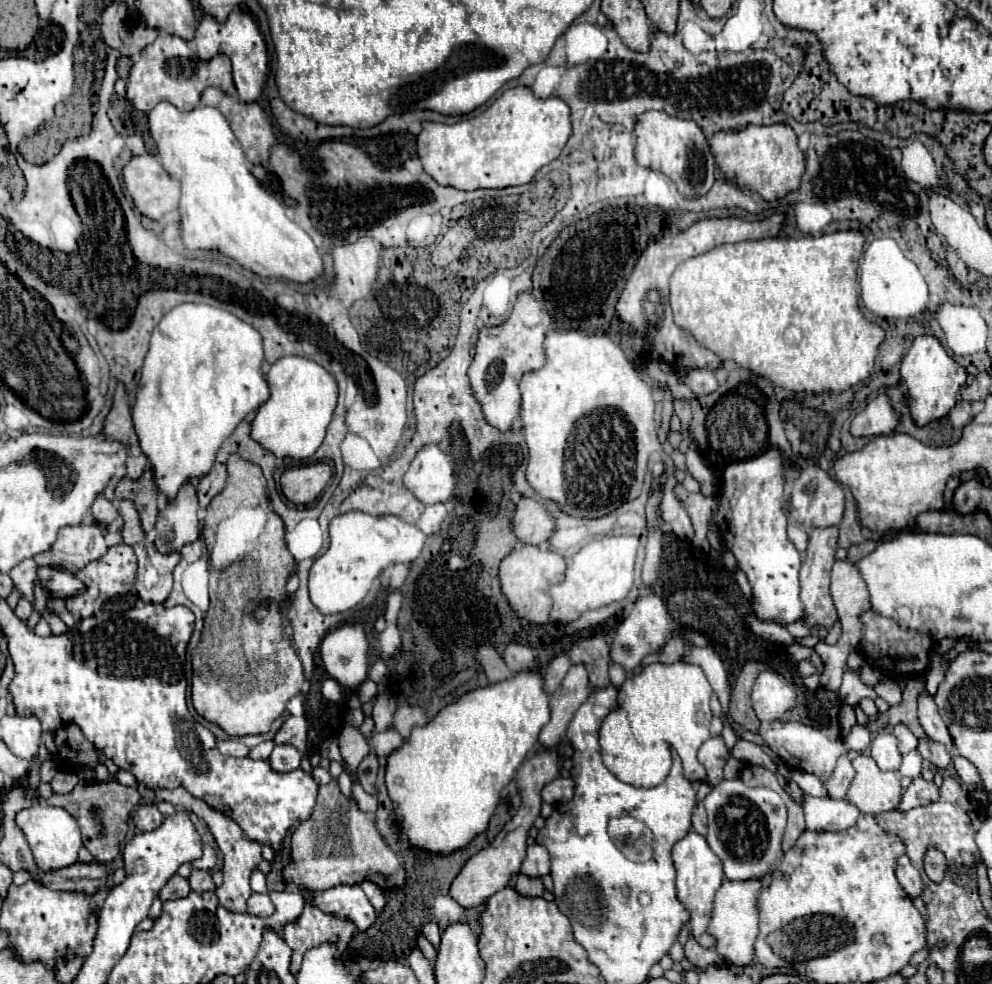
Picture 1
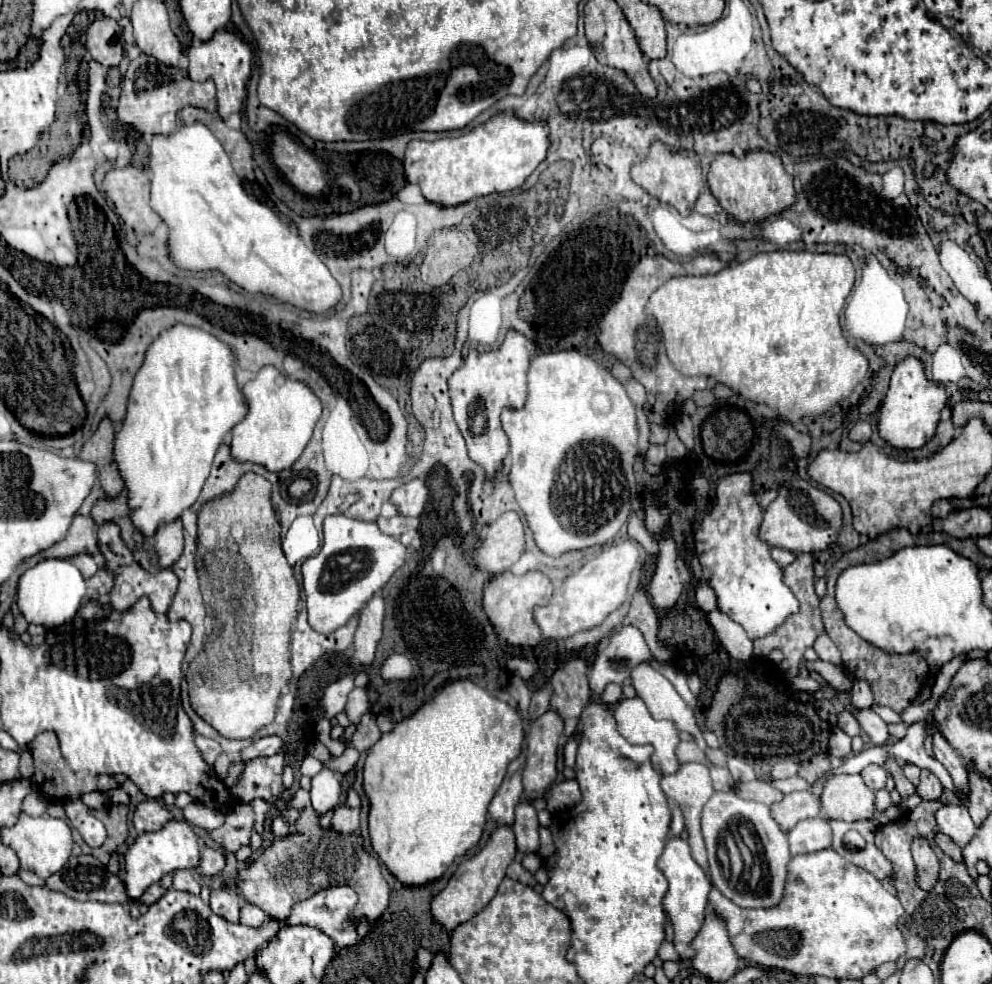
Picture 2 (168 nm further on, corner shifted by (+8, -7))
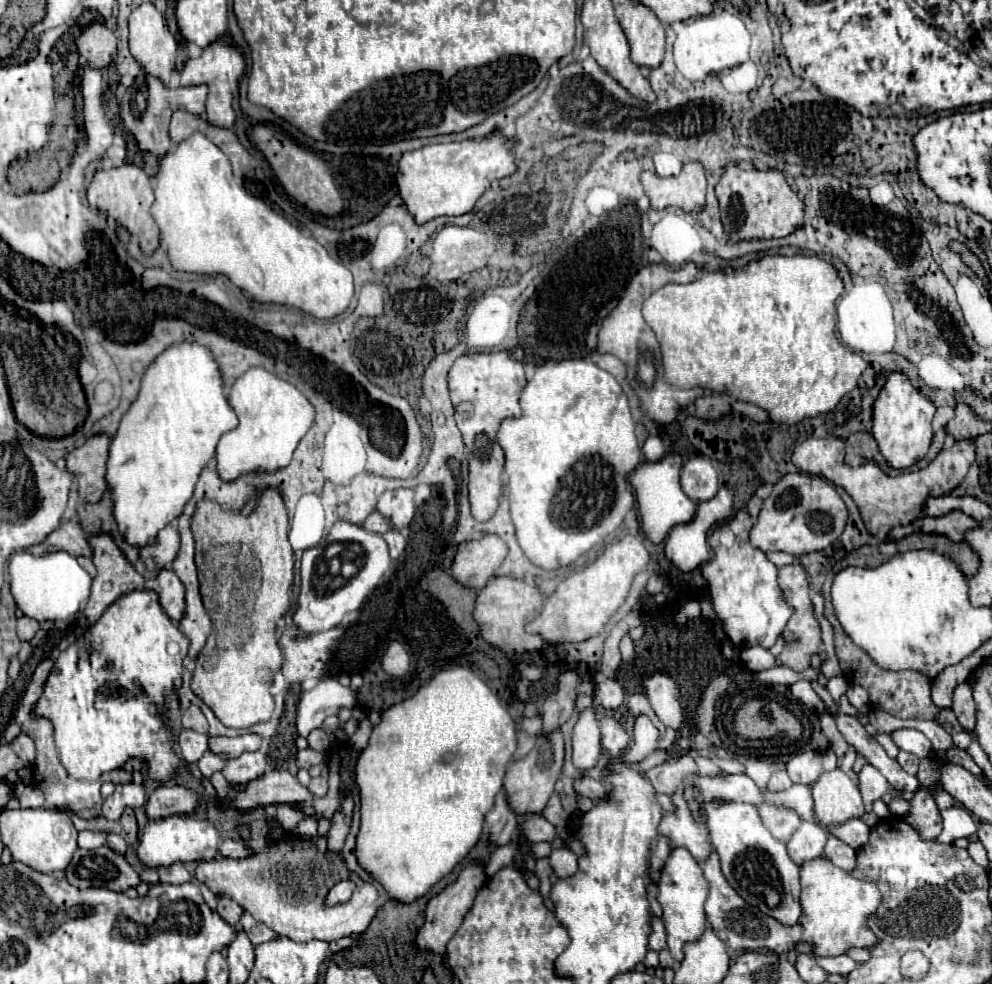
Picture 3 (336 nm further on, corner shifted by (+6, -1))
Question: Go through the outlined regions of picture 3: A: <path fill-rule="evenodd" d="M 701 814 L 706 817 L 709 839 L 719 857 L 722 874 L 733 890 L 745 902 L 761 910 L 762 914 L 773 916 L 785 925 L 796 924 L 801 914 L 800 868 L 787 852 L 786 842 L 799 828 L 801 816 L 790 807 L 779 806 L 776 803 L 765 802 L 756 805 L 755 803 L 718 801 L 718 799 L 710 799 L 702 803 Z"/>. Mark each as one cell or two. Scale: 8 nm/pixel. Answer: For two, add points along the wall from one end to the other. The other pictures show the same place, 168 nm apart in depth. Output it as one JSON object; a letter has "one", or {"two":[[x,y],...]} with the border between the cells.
{"A":{"two":[[760,805],[758,814],[762,823],[774,837],[785,842]]}}

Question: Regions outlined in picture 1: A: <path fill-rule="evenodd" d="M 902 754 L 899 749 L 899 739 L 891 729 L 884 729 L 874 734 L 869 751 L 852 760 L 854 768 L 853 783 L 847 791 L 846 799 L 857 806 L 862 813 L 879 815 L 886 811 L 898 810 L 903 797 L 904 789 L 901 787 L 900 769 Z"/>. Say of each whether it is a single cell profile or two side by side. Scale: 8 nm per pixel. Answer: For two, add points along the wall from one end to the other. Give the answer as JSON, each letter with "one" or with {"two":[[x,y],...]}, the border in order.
{"A":{"two":[[868,752],[882,770],[897,771]]}}

